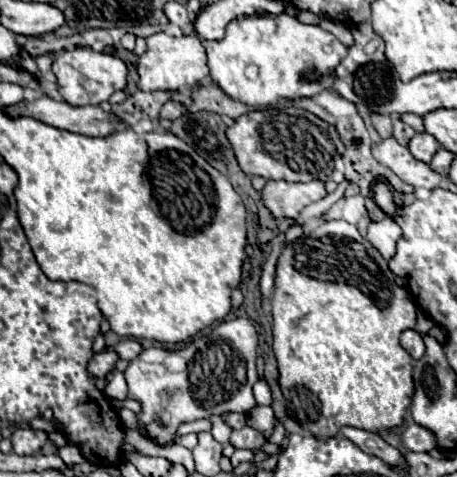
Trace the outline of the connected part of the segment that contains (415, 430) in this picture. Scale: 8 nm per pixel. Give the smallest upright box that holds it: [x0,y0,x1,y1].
[401,424,437,452]

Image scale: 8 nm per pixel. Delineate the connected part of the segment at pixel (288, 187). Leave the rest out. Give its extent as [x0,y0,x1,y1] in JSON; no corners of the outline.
[261,180,325,218]

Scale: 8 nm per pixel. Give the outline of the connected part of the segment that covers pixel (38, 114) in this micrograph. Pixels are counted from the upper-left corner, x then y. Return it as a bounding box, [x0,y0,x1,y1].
[3,96,119,136]

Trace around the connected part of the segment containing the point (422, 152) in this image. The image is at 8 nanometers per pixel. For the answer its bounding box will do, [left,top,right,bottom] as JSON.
[409,132,441,162]

